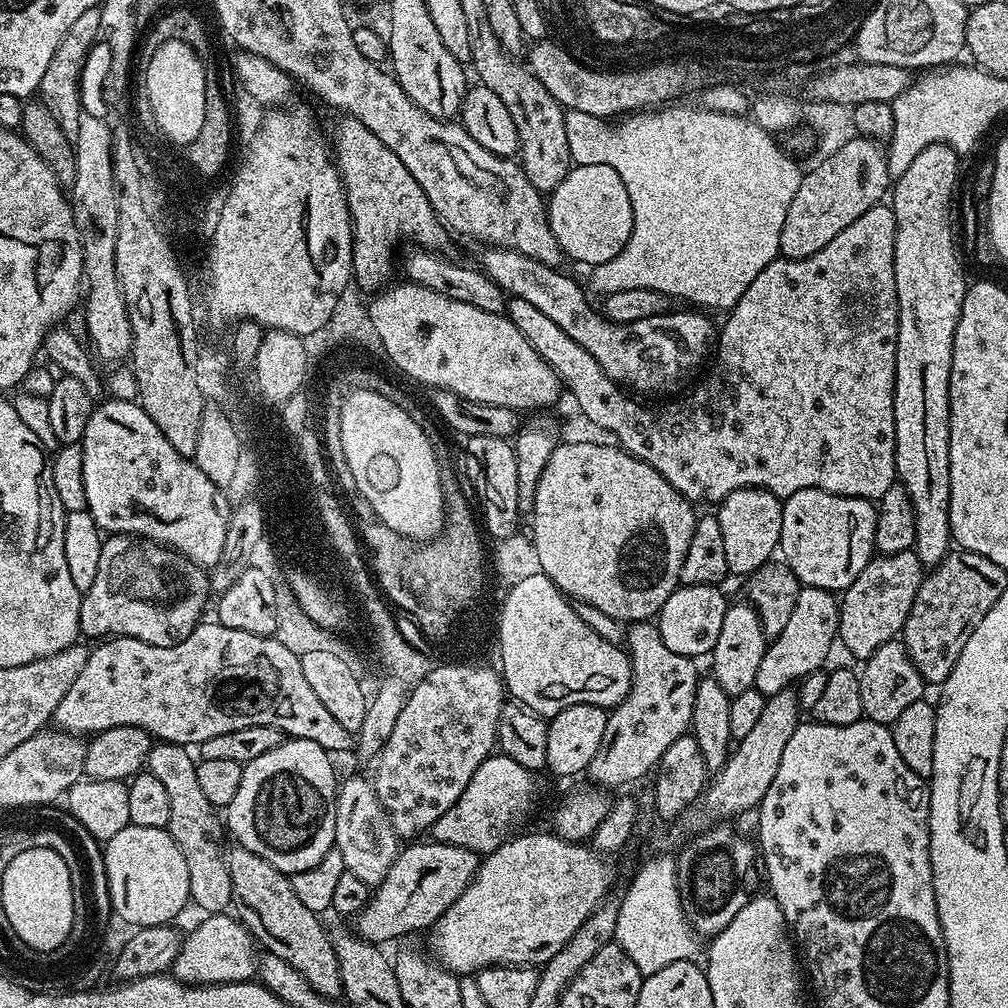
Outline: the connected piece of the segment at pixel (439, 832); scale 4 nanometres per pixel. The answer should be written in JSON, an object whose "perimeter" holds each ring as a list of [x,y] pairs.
{"perimeter":[[[503,754],[487,756],[482,766],[474,770],[474,778],[470,778],[470,786],[462,790],[462,798],[458,798],[458,802],[454,802],[454,806],[450,806],[450,810],[446,810],[446,814],[442,814],[438,822],[434,822],[430,830],[431,839],[438,844],[458,846],[477,854],[487,854],[498,850],[498,846],[511,840],[525,827],[523,824],[528,820],[528,811],[536,804],[536,779],[533,773],[526,770],[526,766],[518,766],[514,758]]]}

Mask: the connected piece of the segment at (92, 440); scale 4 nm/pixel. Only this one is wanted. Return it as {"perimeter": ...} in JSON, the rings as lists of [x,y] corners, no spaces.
{"perimeter":[[[108,398],[105,404],[97,403],[78,443],[82,450],[82,482],[86,482],[86,510],[101,533],[144,536],[176,549],[205,570],[215,569],[225,559],[224,547],[230,543],[230,503],[225,493],[202,474],[195,459],[183,456],[166,440],[136,400]]]}

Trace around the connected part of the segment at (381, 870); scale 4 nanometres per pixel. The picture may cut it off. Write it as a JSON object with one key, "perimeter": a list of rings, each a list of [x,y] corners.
{"perimeter":[[[352,776],[349,780],[339,781],[336,790],[336,842],[334,846],[342,850],[342,862],[345,869],[354,873],[357,878],[362,878],[362,882],[366,885],[379,885],[386,878],[390,866],[394,866],[398,851],[398,837],[371,779],[359,780],[358,777]]]}

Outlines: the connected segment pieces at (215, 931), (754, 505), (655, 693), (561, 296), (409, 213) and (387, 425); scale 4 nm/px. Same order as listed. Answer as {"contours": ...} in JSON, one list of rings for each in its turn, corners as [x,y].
{"contours":[[[[208,914],[189,936],[183,937],[171,975],[184,984],[242,984],[258,972],[258,945],[252,933],[232,914]]],[[[743,488],[734,490],[725,500],[719,501],[718,508],[720,512],[717,511],[715,517],[722,526],[726,566],[733,577],[746,578],[777,555],[784,509],[781,497],[764,488]]],[[[632,622],[626,628],[626,651],[632,662],[632,685],[626,698],[608,712],[602,746],[586,773],[591,783],[604,788],[634,782],[655,769],[671,742],[678,742],[691,729],[694,694],[702,673],[690,656],[674,654],[662,642],[659,627],[652,622]]],[[[488,246],[483,251],[479,267],[505,294],[521,296],[526,298],[526,302],[538,306],[542,314],[547,314],[557,326],[562,326],[562,330],[566,330],[578,346],[582,346],[600,363],[615,384],[633,393],[649,392],[652,396],[659,392],[679,393],[679,388],[695,374],[696,367],[713,347],[714,328],[712,332],[712,320],[708,317],[711,315],[703,311],[669,310],[661,316],[642,318],[638,322],[613,324],[604,317],[599,307],[592,308],[591,302],[584,297],[582,284],[580,289],[579,282],[567,276],[564,270],[551,268],[509,248]]],[[[347,114],[339,118],[336,129],[330,132],[330,147],[340,178],[344,181],[352,219],[352,275],[354,284],[372,294],[393,279],[394,253],[401,242],[444,250],[450,232],[434,206],[430,206],[422,186],[414,182],[414,174],[402,166],[402,158],[398,158],[390,146],[383,144],[378,134],[370,134],[358,118]]],[[[358,389],[347,393],[342,406],[341,444],[345,460],[357,482],[357,490],[369,502],[373,517],[379,523],[417,541],[433,540],[444,531],[444,496],[435,446],[405,410],[370,390]]]]}

